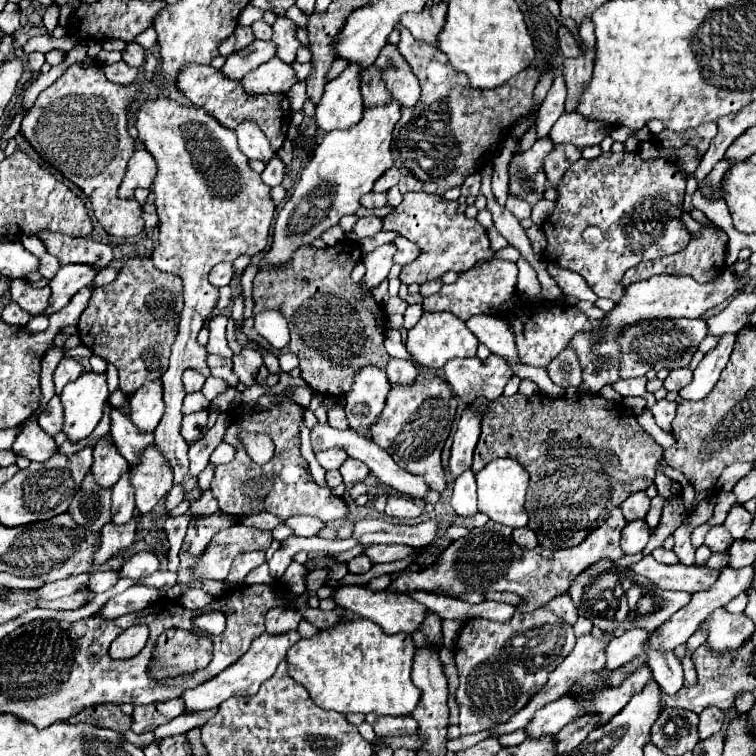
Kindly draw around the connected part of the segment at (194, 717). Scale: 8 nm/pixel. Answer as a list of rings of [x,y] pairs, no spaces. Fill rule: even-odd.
[[[206,710],[206,712],[196,712],[196,714],[180,714],[174,720],[170,720],[168,724],[162,724],[154,730],[154,740],[152,743],[159,743],[166,736],[176,736],[176,734],[184,734],[196,726],[202,726],[206,720],[210,720],[216,714],[214,710]]]

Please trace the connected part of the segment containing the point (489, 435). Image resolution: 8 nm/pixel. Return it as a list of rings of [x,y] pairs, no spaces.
[[[576,392],[572,396],[550,398],[546,394],[534,396],[500,396],[496,400],[476,398],[474,408],[482,410],[482,434],[474,452],[472,470],[478,472],[494,458],[516,458],[530,474],[526,494],[528,528],[536,532],[540,546],[544,548],[568,548],[580,544],[592,530],[602,526],[610,510],[620,506],[634,492],[646,490],[654,482],[656,466],[664,448],[638,424],[636,416],[622,404],[608,402],[600,394]]]

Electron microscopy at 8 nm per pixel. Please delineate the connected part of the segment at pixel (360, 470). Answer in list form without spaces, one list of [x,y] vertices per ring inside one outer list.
[[[348,458],[344,462],[344,466],[340,466],[340,474],[342,474],[346,484],[356,484],[356,482],[362,482],[370,474],[370,470],[368,470],[368,466],[364,462]]]

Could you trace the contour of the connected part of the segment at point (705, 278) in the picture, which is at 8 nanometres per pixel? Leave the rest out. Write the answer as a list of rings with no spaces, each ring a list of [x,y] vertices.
[[[700,224],[700,236],[692,234],[692,240],[688,242],[688,246],[684,250],[680,250],[674,256],[662,256],[656,260],[642,260],[638,266],[630,268],[628,272],[624,272],[622,278],[622,286],[630,286],[634,282],[642,282],[648,280],[656,274],[670,274],[670,276],[692,276],[696,282],[706,284],[710,280],[714,280],[714,276],[722,274],[726,268],[726,250],[728,250],[728,236],[722,228],[718,228],[716,224]]]

